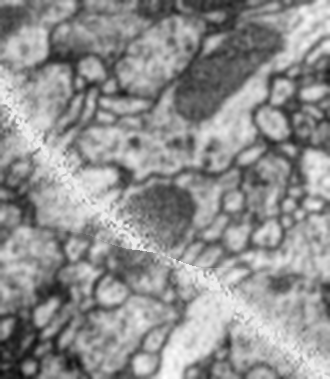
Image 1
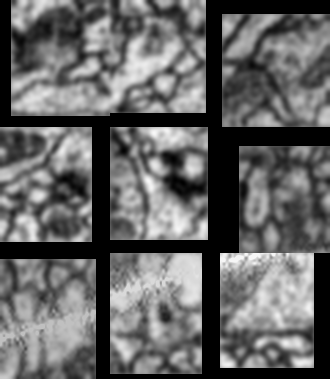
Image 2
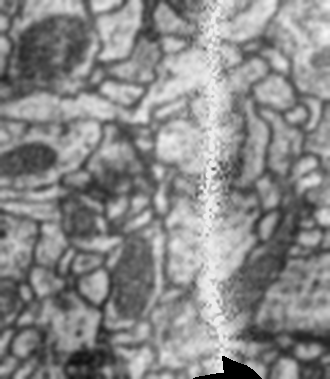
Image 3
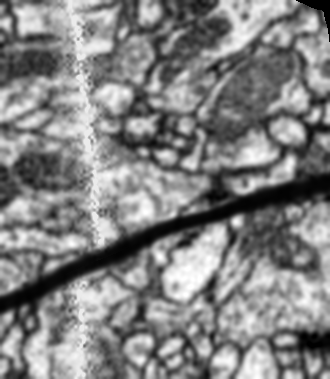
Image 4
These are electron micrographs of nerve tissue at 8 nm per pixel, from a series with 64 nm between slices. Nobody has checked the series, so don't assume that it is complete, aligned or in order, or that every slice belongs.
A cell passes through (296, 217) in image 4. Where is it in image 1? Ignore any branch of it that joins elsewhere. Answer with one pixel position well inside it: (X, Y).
(270, 234)

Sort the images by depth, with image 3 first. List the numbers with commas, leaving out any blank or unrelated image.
3, 2, 4, 1

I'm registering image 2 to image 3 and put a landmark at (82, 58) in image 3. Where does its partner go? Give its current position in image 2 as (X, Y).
(77, 48)

